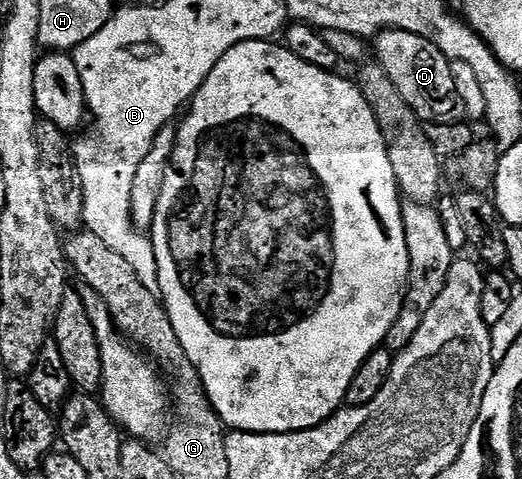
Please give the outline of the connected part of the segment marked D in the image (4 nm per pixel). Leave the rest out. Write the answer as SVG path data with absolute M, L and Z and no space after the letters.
M385 28L373 37L372 52L373 55L375 52L377 62L388 72L404 102L423 121L438 120L441 124L453 124L463 119L462 103L456 94L456 82L452 82L451 61L431 40L420 38L408 30Z

